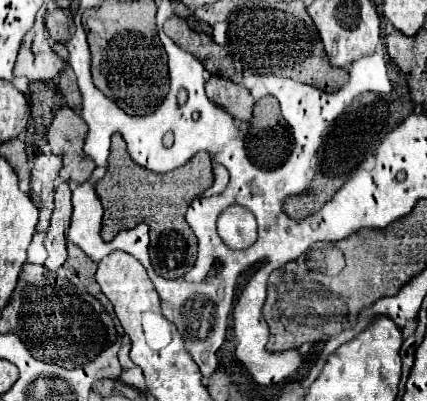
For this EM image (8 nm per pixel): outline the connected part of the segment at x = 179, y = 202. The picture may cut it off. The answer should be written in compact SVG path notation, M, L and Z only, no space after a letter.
M113 135L109 169L107 175L95 185L97 195L105 207L101 237L111 241L119 231L133 229L139 223L149 225L151 233L151 263L157 275L165 279L183 277L197 259L197 239L185 221L185 211L189 203L203 195L205 189L213 185L211 157L207 153L197 153L187 165L171 173L153 173L131 161L125 141L121 135Z

